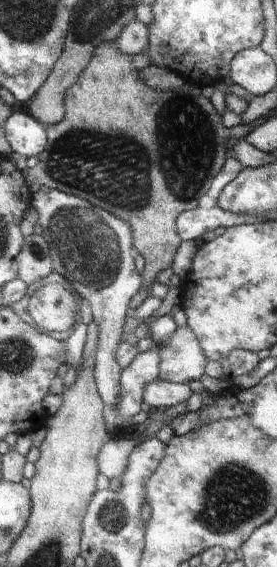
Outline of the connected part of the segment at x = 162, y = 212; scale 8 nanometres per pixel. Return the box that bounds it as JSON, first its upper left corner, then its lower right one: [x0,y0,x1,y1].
[30,41,261,309]

